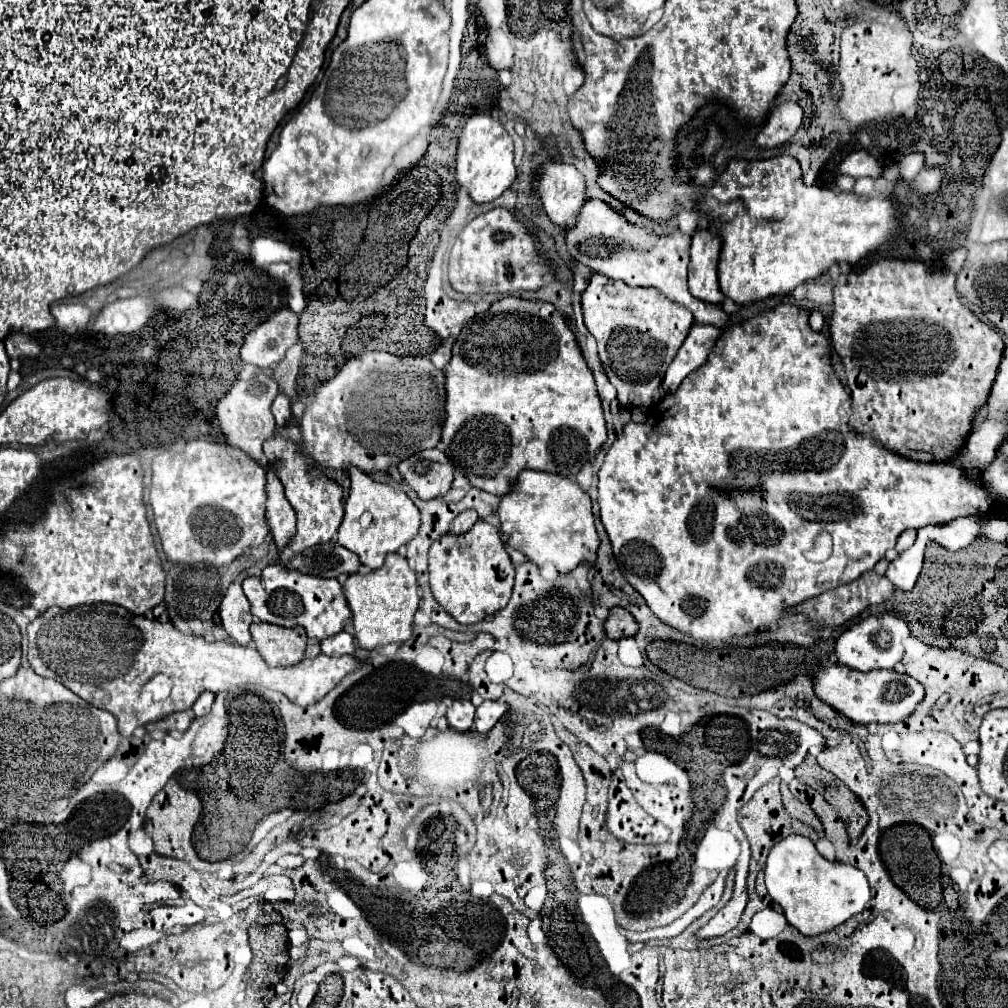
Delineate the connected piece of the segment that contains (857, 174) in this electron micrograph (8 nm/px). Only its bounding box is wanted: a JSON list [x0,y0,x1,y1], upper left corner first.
[840,152,880,178]

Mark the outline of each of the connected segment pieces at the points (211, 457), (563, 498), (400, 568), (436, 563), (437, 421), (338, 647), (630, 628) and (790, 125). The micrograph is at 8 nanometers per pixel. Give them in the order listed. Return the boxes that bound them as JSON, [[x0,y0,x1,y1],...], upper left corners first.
[[150,440,266,564],[496,472,600,574],[344,554,418,650],[428,520,514,624],[300,352,446,472],[320,632,356,656],[604,606,638,640],[756,102,804,148]]

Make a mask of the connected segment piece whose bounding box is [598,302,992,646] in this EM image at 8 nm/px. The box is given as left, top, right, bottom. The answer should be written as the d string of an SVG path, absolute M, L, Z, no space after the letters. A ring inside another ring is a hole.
M782 302L772 310L760 312L724 328L704 366L688 374L674 394L654 404L654 408L648 410L648 420L644 424L628 422L624 426L622 436L618 436L618 440L606 452L606 460L598 472L600 520L610 536L610 542L614 544L614 556L622 574L644 596L648 608L662 622L690 634L708 646L722 646L730 640L730 636L744 636L750 630L768 630L770 622L778 622L786 614L786 608L798 606L808 598L820 596L826 590L856 580L862 572L872 570L874 564L884 558L888 548L894 548L896 538L906 528L918 530L928 524L946 524L960 516L982 514L992 504L990 492L984 488L984 484L976 484L974 480L966 478L956 464L926 464L898 456L896 452L890 452L876 440L858 434L846 424L850 416L850 394L840 384L832 368L832 350L828 338L822 332L814 332L810 328L808 316L808 308ZM818 532L828 532L834 540L830 558L820 564L808 562L804 558L804 550L812 546L812 540Z

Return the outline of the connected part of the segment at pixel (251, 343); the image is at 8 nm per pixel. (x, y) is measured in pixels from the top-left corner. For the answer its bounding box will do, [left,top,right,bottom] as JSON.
[240,308,298,368]

